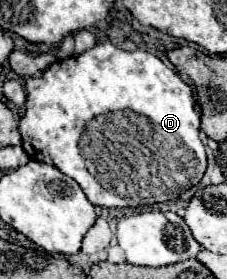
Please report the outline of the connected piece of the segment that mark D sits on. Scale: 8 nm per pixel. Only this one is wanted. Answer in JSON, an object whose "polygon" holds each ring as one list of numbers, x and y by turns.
{"polygon":[[98,43,92,49,88,49,82,55,66,57,56,63,52,63,44,73,38,77,26,79,26,111,20,117,18,123,20,135,22,135,22,147,28,153,30,159,50,163,56,169,60,169,64,175,78,181,78,185,84,189,88,201,98,207,140,207,140,205,152,205,152,203,164,203,170,199,180,197,190,187,196,187,206,171,206,151,198,137,200,133,200,115,194,109,194,93,192,87,170,67,166,67,156,55,148,51,124,51,114,47,112,43]]}

